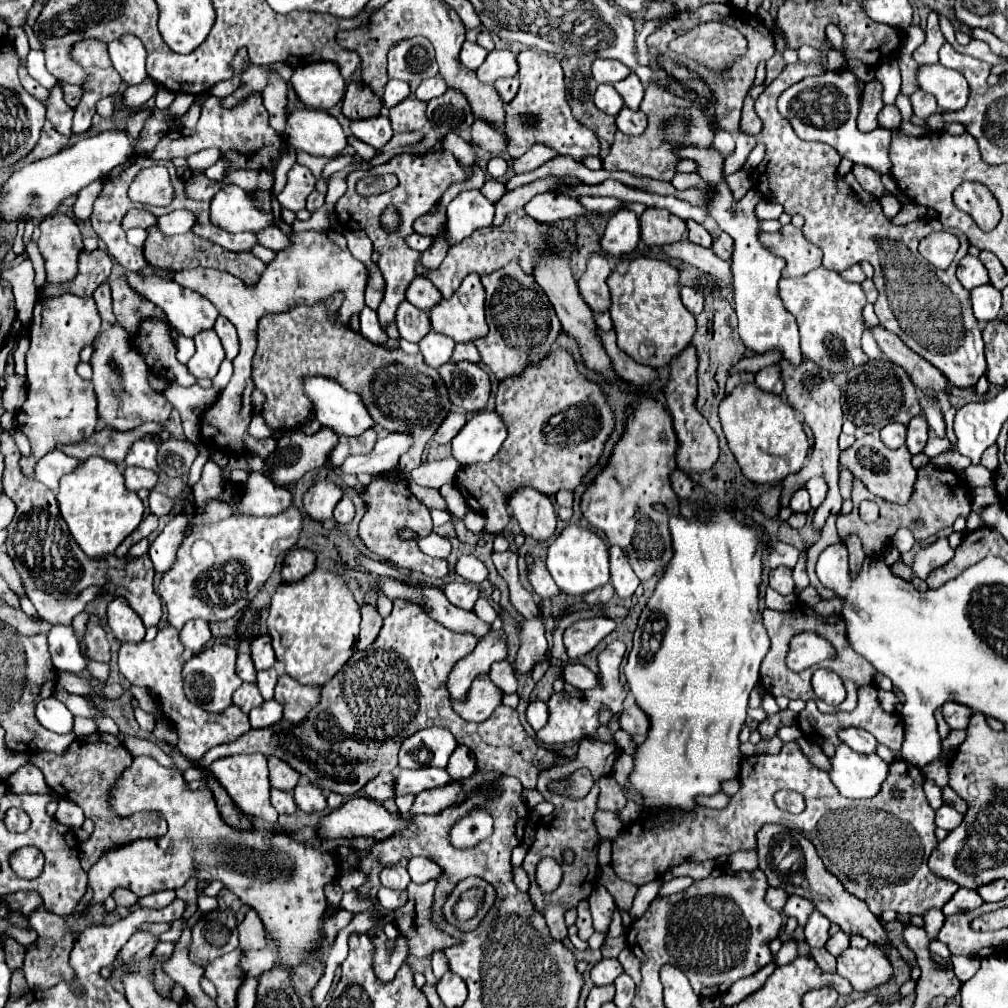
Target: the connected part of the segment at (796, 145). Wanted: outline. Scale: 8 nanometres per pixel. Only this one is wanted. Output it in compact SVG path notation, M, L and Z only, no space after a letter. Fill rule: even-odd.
M819 62L789 64L755 100L755 112L763 120L759 138L767 150L763 166L755 168L751 174L753 184L767 200L783 204L787 214L801 214L805 218L803 236L813 246L821 248L825 268L841 272L843 268L849 268L859 260L871 262L875 270L873 284L879 292L875 314L881 326L897 334L911 350L939 368L953 386L975 386L987 368L983 338L971 312L969 294L955 278L955 270L959 266L959 260L967 254L969 242L961 234L957 262L953 262L947 270L937 270L921 254L917 254L915 244L919 242L919 238L937 232L935 218L923 218L907 226L891 226L881 212L879 200L865 192L853 178L853 174L837 180L837 166L841 156L835 152L835 148L817 142L803 142L799 136L795 136L791 124L787 124L787 120L777 110L777 98L797 80L815 76L819 72L825 72L823 64ZM911 302L913 308L919 308L923 318L909 318Z

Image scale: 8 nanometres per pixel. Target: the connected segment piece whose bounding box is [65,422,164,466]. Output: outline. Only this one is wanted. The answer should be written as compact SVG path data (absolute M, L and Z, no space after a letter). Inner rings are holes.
M147 422L129 430L129 432L117 432L111 428L103 428L97 430L89 440L81 442L81 444L73 444L73 446L65 446L65 452L73 458L79 458L81 462L85 462L91 456L101 456L113 464L123 464L127 450L131 448L131 444L139 438L143 438L147 434L161 431L164 429L163 424L156 422Z

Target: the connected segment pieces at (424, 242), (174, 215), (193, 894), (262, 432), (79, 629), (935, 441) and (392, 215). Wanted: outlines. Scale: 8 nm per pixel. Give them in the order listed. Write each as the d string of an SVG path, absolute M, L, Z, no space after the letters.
M413 233L407 238L407 243L411 248L418 250L419 252L424 252L433 242L432 237L422 236L417 233Z
M175 210L175 212L169 212L165 216L161 216L157 220L159 228L171 236L171 234L183 234L183 232L189 232L191 230L191 224L197 222L197 214L191 212L191 210Z
M190 878L188 882L181 888L175 890L176 897L187 902L187 908L183 914L184 919L191 919L197 912L197 881L195 878Z
M255 414L252 418L249 424L249 430L247 430L251 436L255 436L255 438L268 438L272 436L274 430L267 428L261 415Z
M85 612L77 614L77 616L75 616L75 620L73 620L73 630L75 630L75 636L77 636L77 640L79 640L79 646L81 646L81 648L83 648L81 638L85 636L85 626L87 626L87 620L89 620L89 616L87 616Z
M929 430L929 446L925 446L925 450L923 450L929 458L935 458L935 456L939 456L939 454L951 450L951 448L953 448L953 444L951 444L949 438L937 438L937 436Z
M389 206L383 214L381 214L381 224L383 224L383 228L387 230L387 234L393 234L395 230L397 230L397 226L399 226L399 214L397 214L397 210L393 208L393 206Z

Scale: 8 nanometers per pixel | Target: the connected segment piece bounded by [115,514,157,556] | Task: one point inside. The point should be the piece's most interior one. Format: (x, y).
(149, 524)

